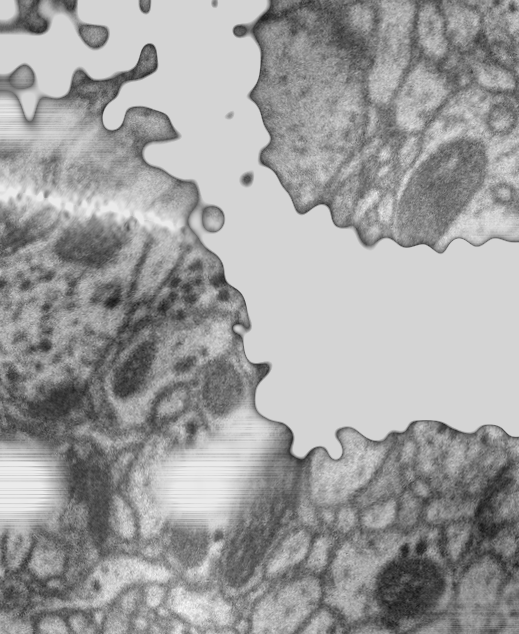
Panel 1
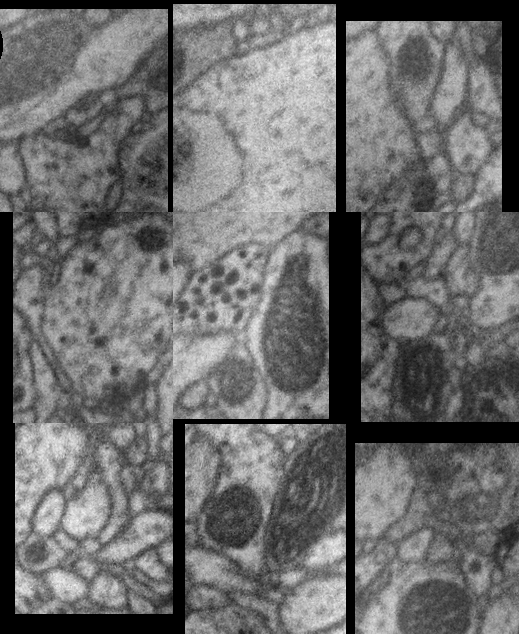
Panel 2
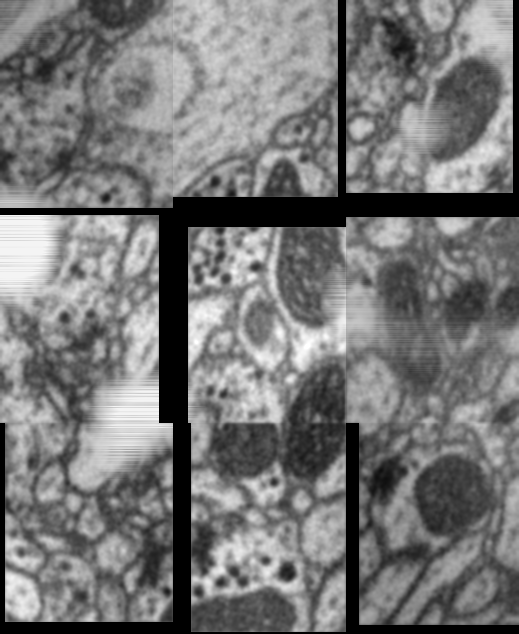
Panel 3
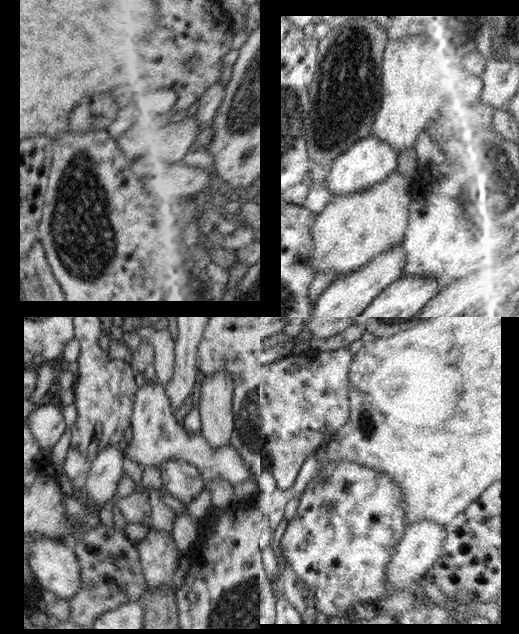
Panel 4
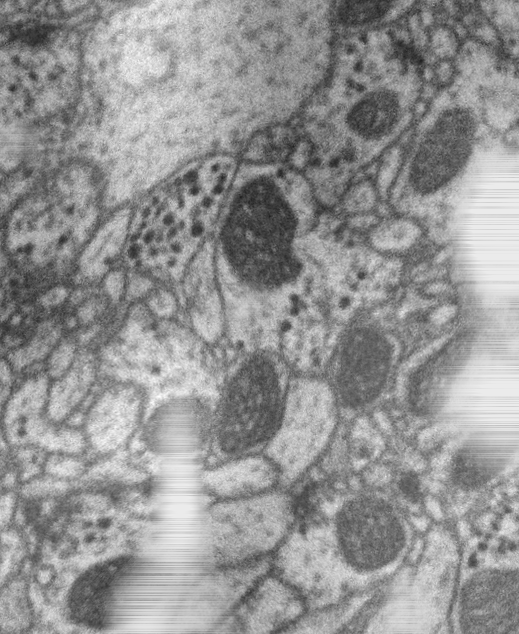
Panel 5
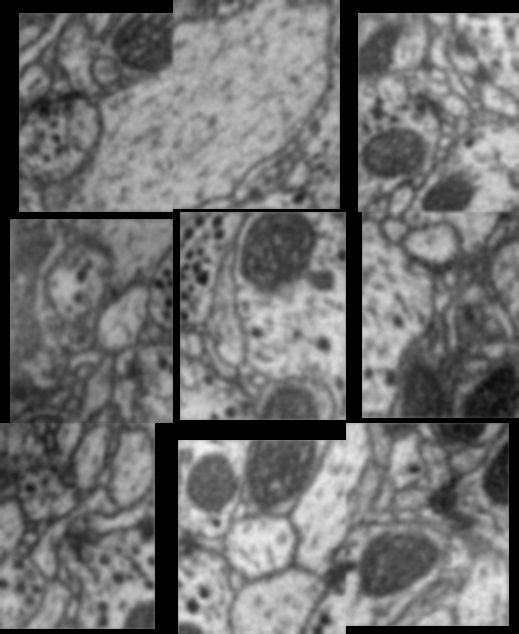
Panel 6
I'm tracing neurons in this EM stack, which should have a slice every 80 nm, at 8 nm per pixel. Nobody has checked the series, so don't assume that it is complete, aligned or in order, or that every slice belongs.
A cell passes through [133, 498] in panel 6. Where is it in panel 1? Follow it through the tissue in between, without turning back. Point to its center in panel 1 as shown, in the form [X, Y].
[152, 489]

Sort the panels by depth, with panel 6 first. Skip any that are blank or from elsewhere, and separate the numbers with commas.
6, 5, 4, 3, 2, 1

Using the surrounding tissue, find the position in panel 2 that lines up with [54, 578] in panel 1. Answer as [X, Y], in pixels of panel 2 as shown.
[80, 538]

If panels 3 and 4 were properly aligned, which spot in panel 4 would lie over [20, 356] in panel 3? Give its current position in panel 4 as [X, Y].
[93, 326]

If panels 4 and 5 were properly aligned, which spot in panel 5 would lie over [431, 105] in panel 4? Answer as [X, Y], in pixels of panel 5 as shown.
[324, 427]

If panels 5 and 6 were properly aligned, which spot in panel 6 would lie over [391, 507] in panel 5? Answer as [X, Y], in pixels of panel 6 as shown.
[429, 523]

